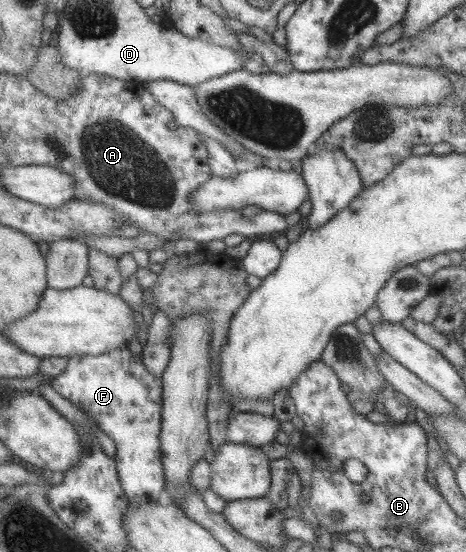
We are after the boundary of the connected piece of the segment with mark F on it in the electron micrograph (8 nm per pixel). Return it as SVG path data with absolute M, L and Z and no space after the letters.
M127 346L98 356L75 355L68 358L65 370L53 378L49 385L73 406L84 409L84 413L98 425L98 429L114 441L113 459L116 463L116 475L127 502L141 504L147 500L154 502L158 499L162 489L165 489L158 444L158 433L161 428L160 412L162 412L162 378L154 377L146 371L146 367L142 364L142 357L132 355Z

